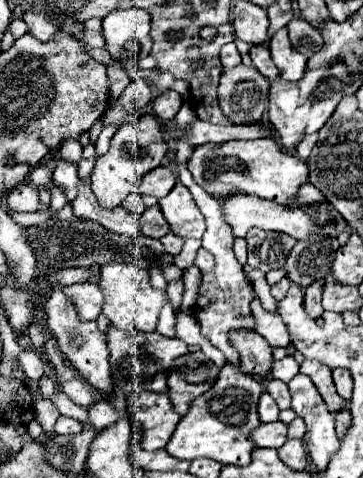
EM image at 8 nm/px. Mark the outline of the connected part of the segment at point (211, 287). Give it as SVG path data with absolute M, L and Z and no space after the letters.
M187 139L177 141L177 161L179 161L179 181L191 191L193 201L197 203L197 207L201 209L205 221L207 221L207 231L203 233L203 247L213 253L215 257L215 269L207 275L201 275L201 283L197 289L197 297L195 297L195 319L201 325L201 335L207 337L211 341L211 345L215 345L217 349L221 349L227 357L229 363L233 363L235 367L239 367L239 353L237 349L231 345L229 341L229 333L231 331L255 331L255 319L251 313L251 301L257 297L251 281L245 277L245 271L241 267L241 263L235 259L233 255L233 231L229 229L229 225L223 219L221 213L221 205L217 203L215 197L211 197L207 191L203 191L203 187L199 187L189 169L187 169L187 159L193 153L193 145L187 143Z

